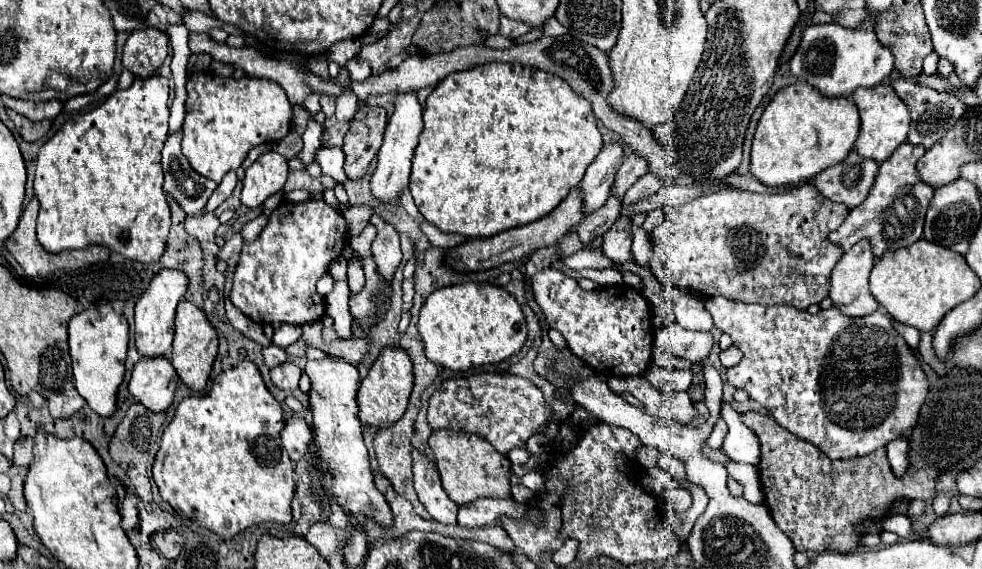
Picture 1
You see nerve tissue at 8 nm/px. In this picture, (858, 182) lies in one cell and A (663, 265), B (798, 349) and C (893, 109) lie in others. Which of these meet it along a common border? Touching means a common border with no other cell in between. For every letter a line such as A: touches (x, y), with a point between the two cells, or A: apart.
A: touches (826, 196)
B: apart
C: touches (865, 157)

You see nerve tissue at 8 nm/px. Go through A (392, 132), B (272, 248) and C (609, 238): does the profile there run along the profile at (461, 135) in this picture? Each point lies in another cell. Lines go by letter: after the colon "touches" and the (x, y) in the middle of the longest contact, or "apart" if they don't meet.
A: touches (416, 147)
B: apart
C: apart

